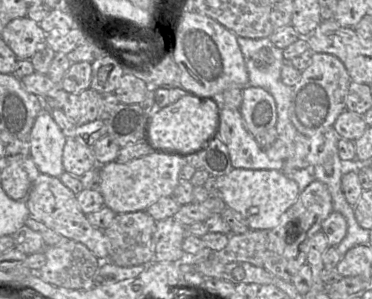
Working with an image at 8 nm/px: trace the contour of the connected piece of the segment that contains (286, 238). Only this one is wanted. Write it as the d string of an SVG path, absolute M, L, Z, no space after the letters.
M313 181L300 192L296 202L281 216L276 227L230 234L226 247L212 253L211 259L247 262L264 267L285 281L292 281L300 268L307 263L310 239L322 230L323 222L332 211L332 198L327 186L323 182Z

